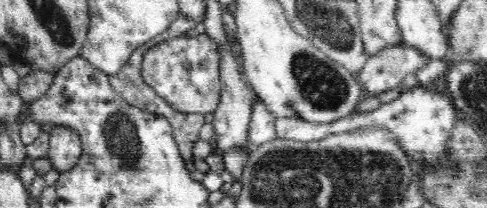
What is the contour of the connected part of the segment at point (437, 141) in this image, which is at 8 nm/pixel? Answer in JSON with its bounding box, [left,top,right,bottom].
[275,84,462,167]

